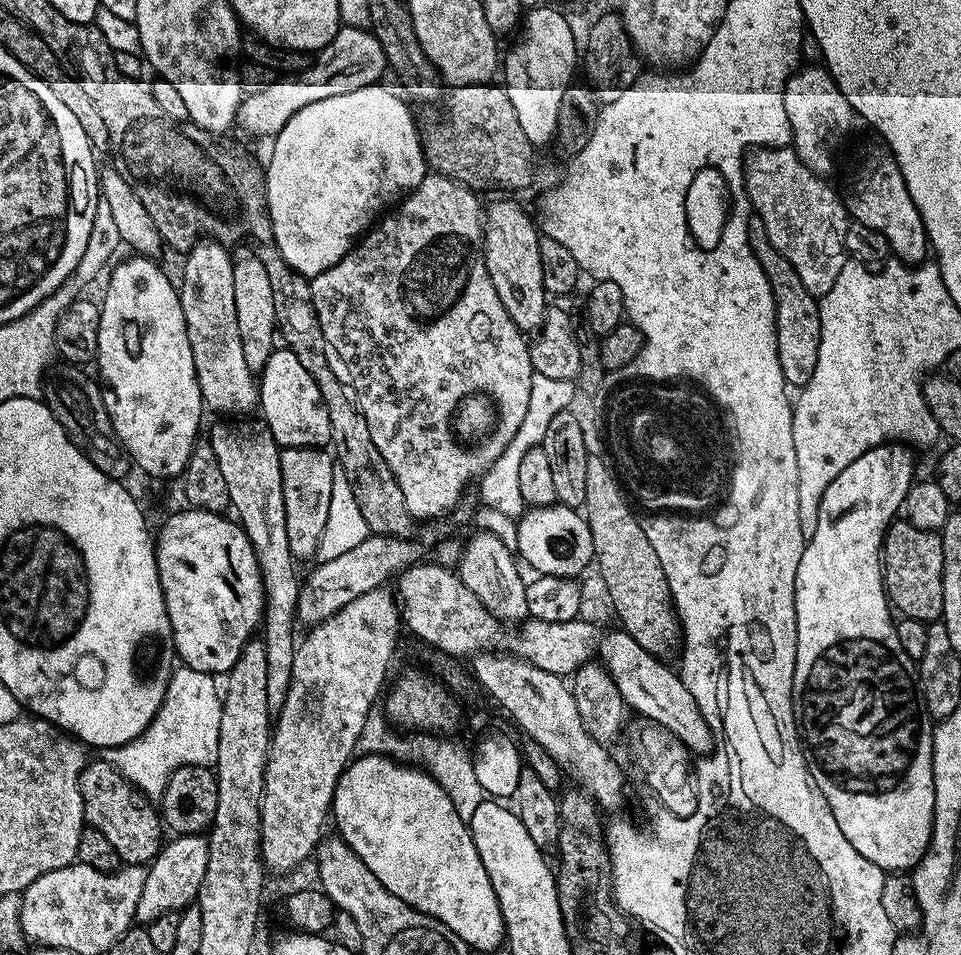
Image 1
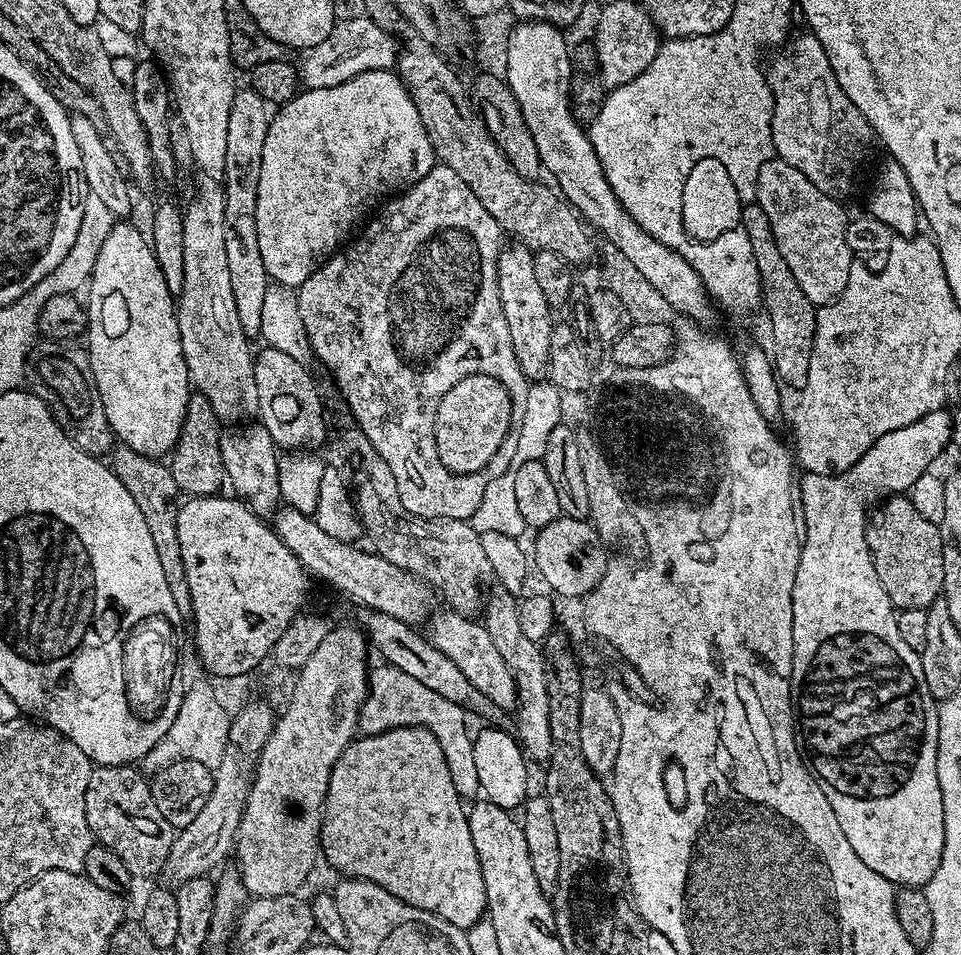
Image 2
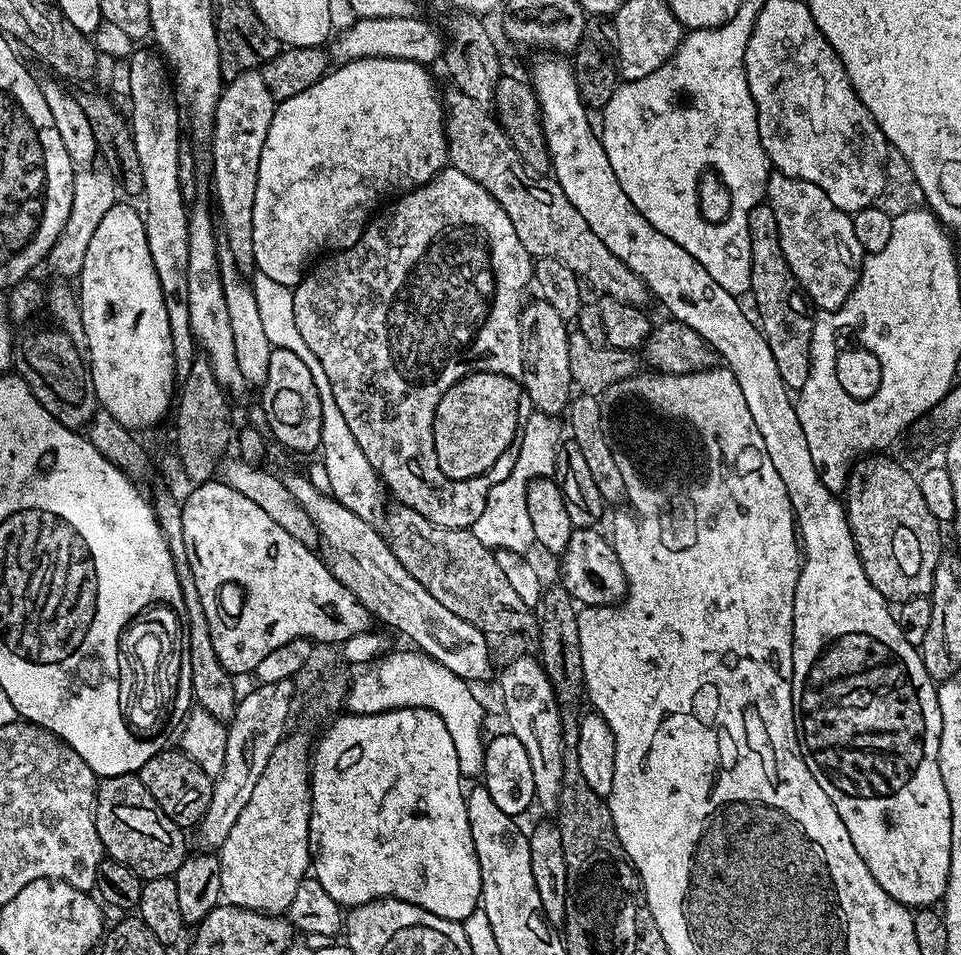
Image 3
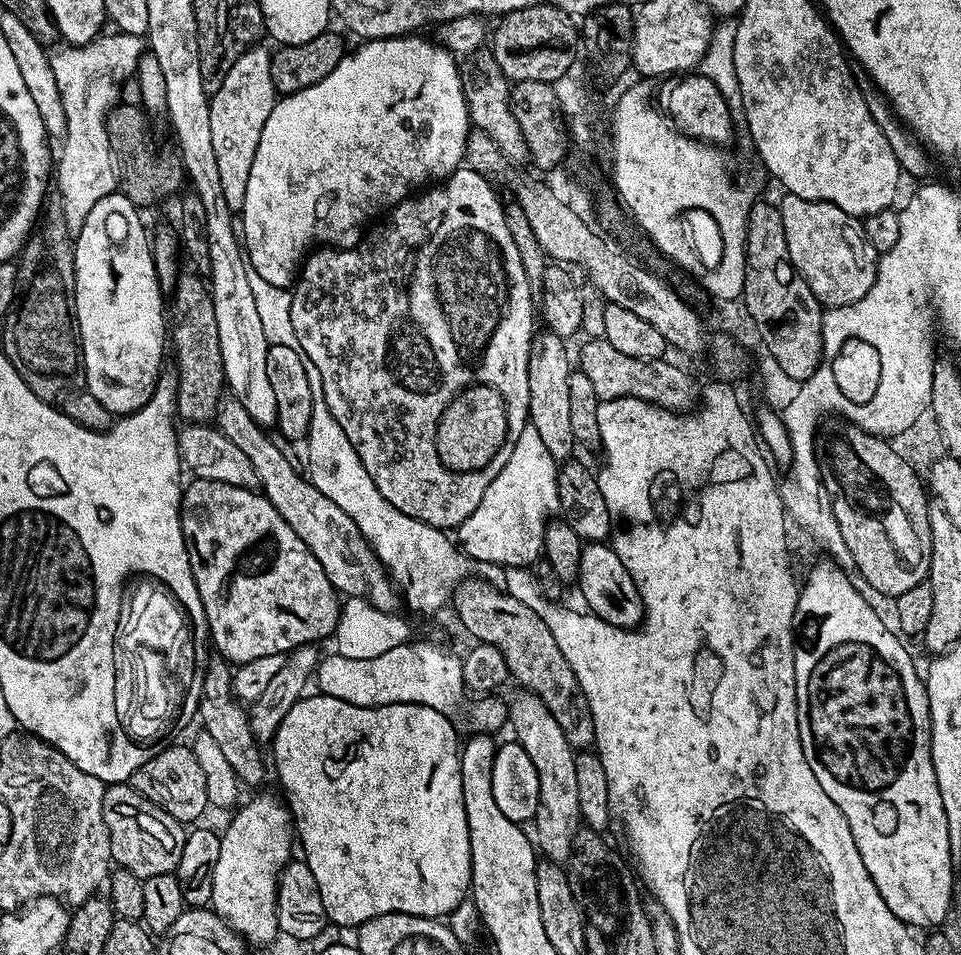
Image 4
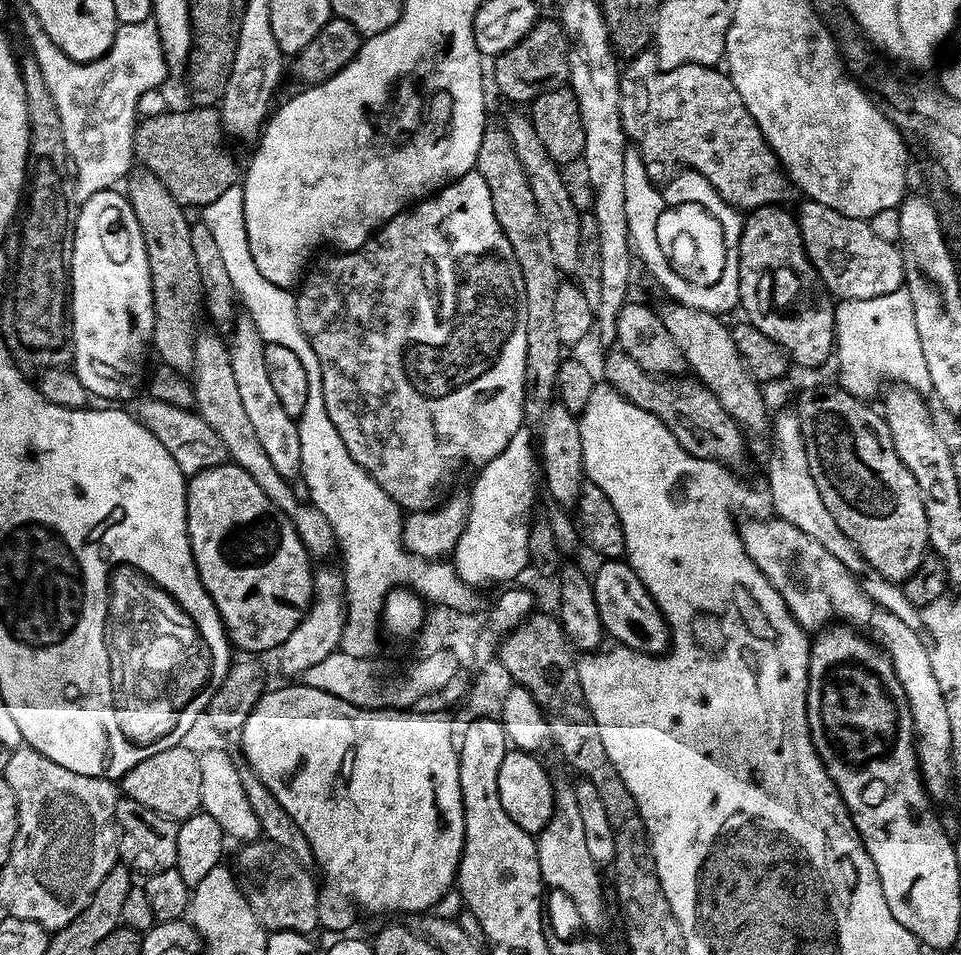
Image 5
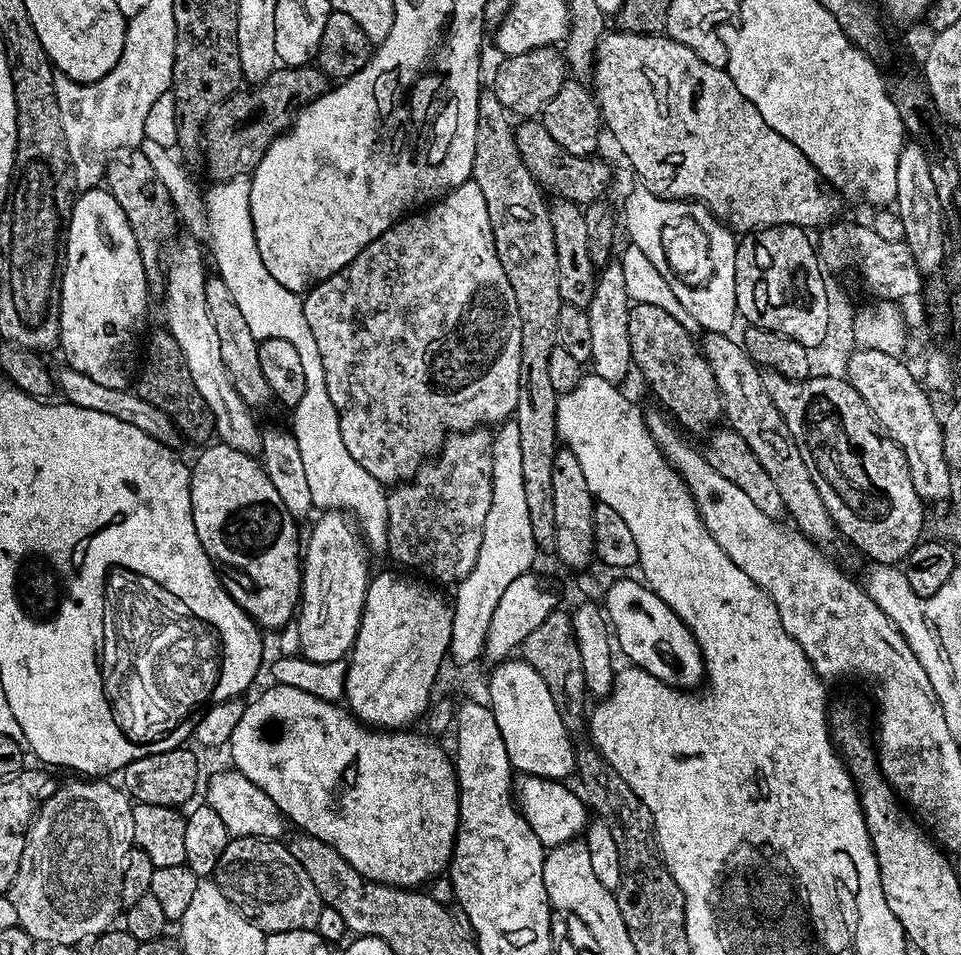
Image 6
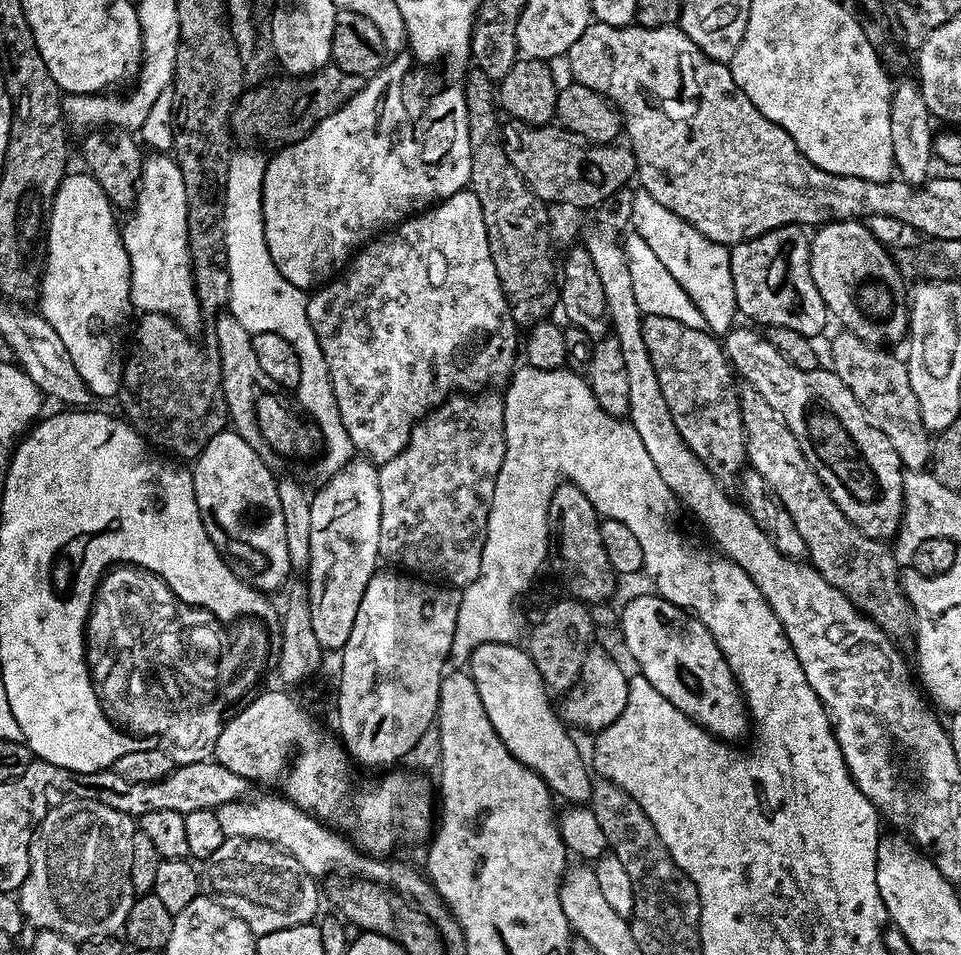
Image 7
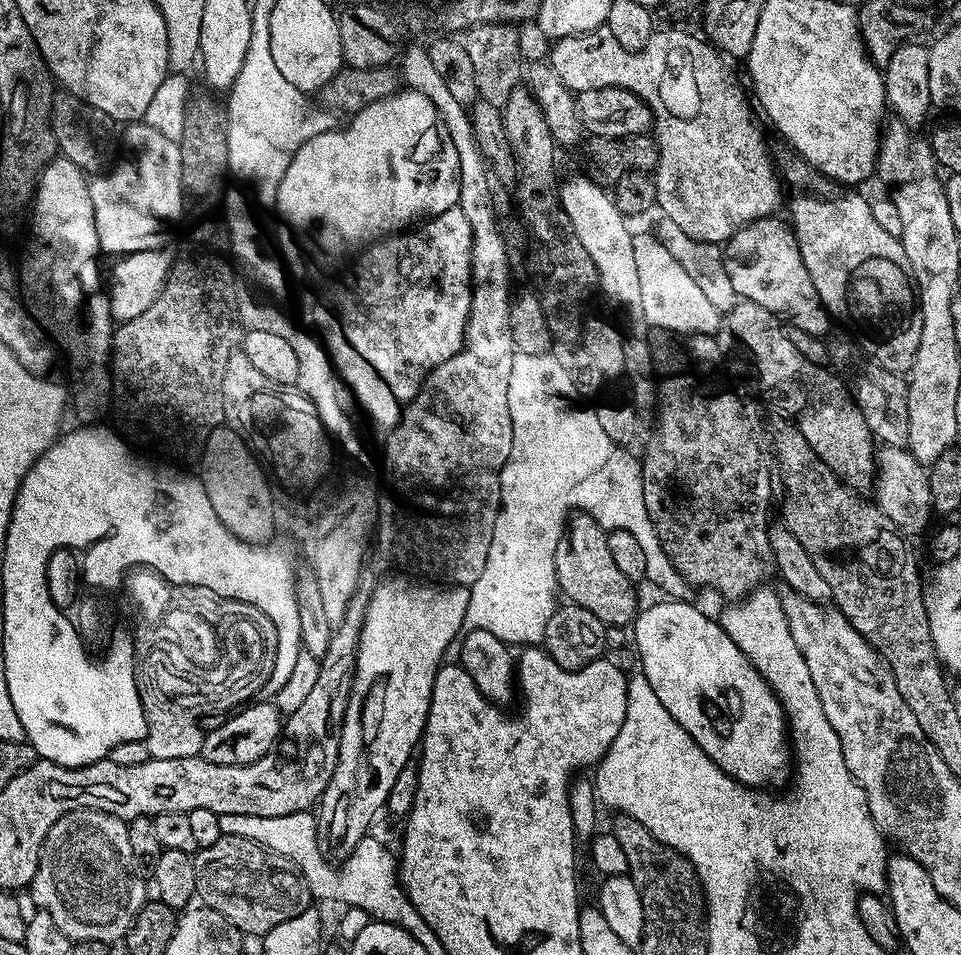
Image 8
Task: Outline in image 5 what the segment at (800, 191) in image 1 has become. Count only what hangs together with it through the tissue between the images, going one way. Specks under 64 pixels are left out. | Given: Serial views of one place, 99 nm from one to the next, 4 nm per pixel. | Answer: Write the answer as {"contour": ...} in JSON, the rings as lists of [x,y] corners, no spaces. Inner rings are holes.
{"contour":[[[805,199],[798,211],[798,223],[804,249],[819,283],[840,300],[865,300],[897,292],[905,287],[904,263],[896,244],[884,241],[870,230],[867,220],[850,218]]]}

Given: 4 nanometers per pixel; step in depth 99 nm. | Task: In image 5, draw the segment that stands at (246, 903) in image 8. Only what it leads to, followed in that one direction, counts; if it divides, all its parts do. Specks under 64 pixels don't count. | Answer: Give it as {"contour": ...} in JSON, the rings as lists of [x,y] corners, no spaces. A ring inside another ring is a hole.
{"contour":[[[257,838],[245,843],[236,856],[234,875],[238,887],[248,899],[248,905],[260,919],[263,928],[269,933],[302,932],[312,934],[317,931],[318,891],[317,881],[312,881],[309,869],[296,861],[282,846],[270,843],[267,838]]]}

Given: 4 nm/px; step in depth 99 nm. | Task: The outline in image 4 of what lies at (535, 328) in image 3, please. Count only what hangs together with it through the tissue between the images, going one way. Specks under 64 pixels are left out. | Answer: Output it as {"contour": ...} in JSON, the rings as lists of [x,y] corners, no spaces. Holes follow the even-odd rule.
{"contour":[[[549,330],[537,331],[532,337],[532,357],[528,363],[528,381],[530,382],[530,402],[528,419],[538,430],[546,450],[556,461],[564,462],[577,451],[574,426],[570,426],[570,374],[573,365],[568,365],[568,352],[564,349],[566,340]]]}

